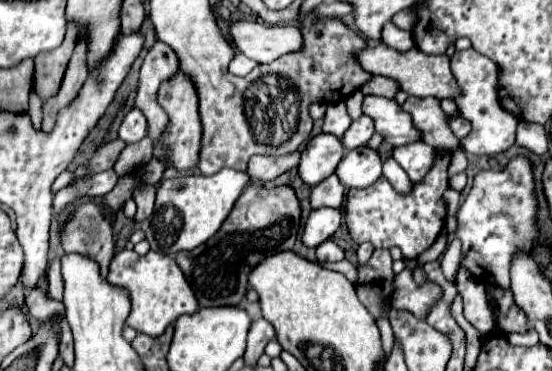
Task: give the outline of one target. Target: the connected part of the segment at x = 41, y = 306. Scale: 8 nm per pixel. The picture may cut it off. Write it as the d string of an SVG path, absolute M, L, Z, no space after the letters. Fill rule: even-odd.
M35 288L31 290L27 296L25 296L25 304L27 304L27 310L31 314L31 318L37 322L37 324L49 324L51 316L53 314L65 314L65 306L61 302L55 302L47 296L45 290L41 288Z

